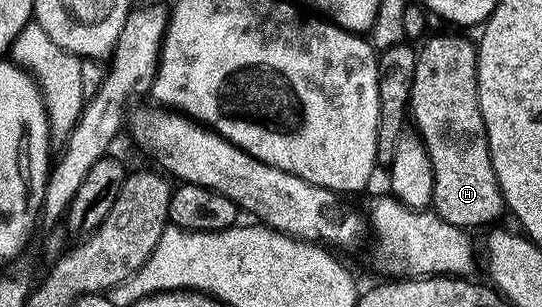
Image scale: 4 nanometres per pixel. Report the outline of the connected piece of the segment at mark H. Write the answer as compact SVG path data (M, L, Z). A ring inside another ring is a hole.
M460 34L432 36L419 47L416 55L410 103L411 125L413 122L412 126L424 142L433 165L431 209L442 220L455 226L486 228L499 223L496 221L500 213L505 213L506 207L490 160L486 124L480 111L476 71L478 46L473 39L471 42Z

